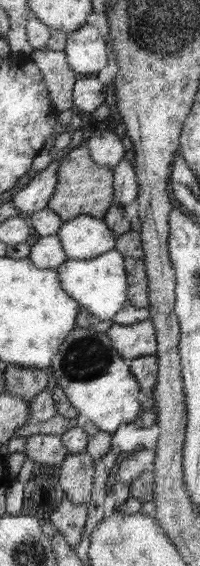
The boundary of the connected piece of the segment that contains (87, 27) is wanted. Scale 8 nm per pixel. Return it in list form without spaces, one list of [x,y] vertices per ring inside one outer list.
[[[85,23],[76,31],[69,32],[64,51],[69,66],[77,75],[90,75],[106,67],[106,41],[93,24]]]

